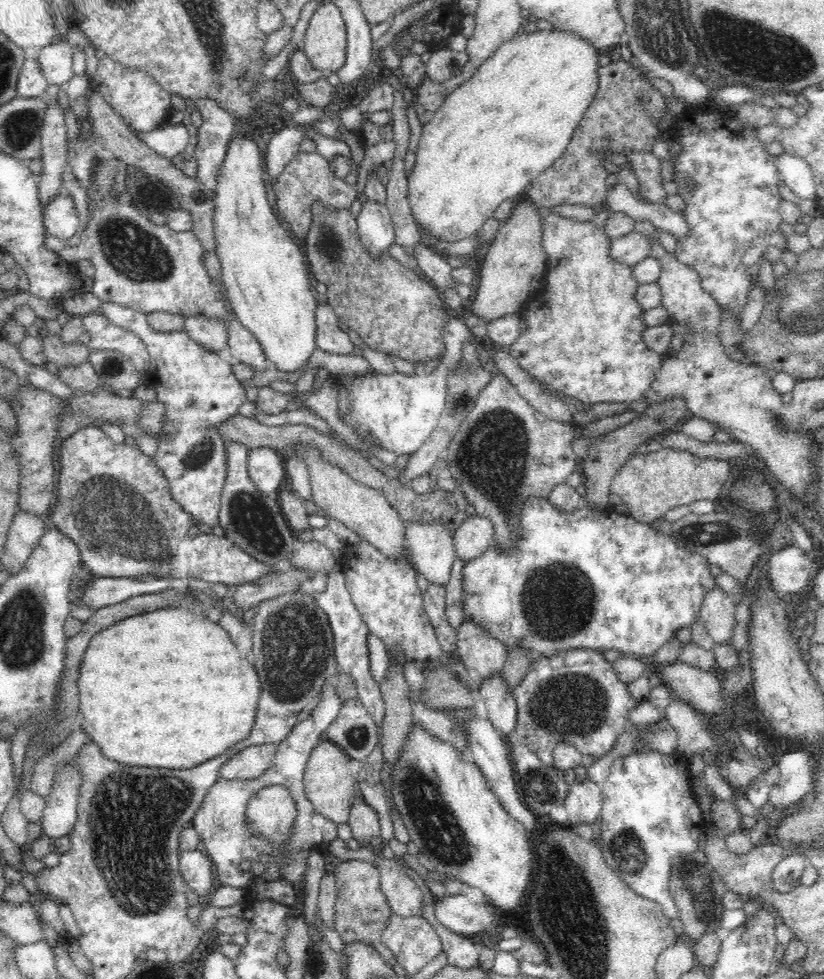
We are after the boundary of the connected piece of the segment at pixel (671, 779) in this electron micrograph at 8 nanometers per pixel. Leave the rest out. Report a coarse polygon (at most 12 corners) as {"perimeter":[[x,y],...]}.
{"perimeter":[[632,752],[600,784],[608,867],[670,920],[700,852],[689,758]]}

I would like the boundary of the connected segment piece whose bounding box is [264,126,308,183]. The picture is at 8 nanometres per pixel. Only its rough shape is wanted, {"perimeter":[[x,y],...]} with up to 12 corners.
{"perimeter":[[280,128],[270,138],[266,172],[276,182],[298,154],[306,132]]}

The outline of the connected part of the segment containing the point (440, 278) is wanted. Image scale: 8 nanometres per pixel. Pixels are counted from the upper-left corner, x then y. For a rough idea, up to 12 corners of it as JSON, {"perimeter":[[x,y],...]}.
{"perimeter":[[423,241],[414,248],[421,273],[438,291],[455,289],[447,257]]}

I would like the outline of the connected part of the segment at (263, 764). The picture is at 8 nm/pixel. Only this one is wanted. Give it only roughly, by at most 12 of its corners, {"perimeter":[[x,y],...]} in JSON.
{"perimeter":[[248,746],[224,762],[219,777],[253,779],[275,762],[278,746]]}

